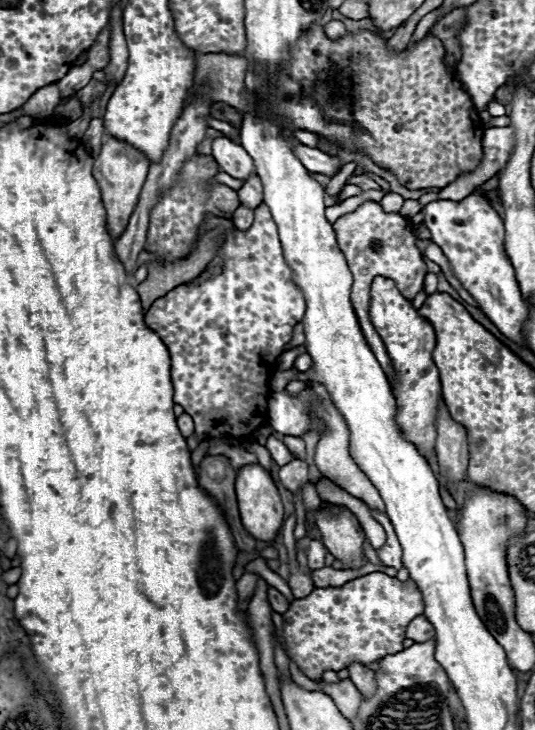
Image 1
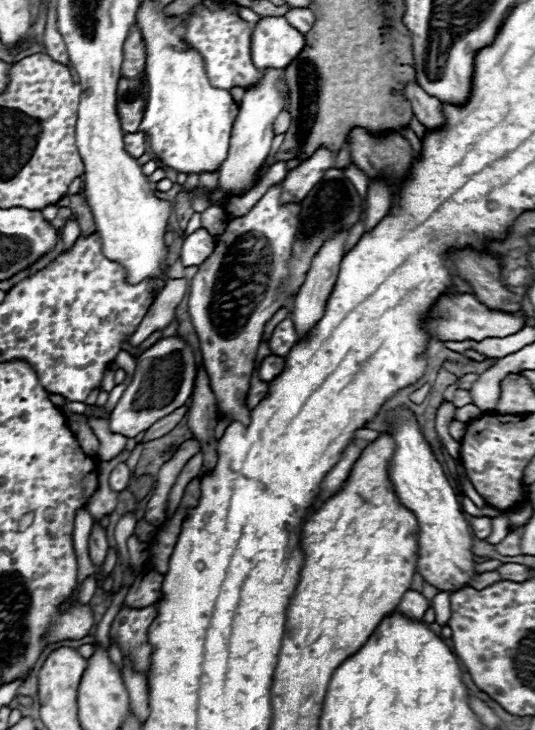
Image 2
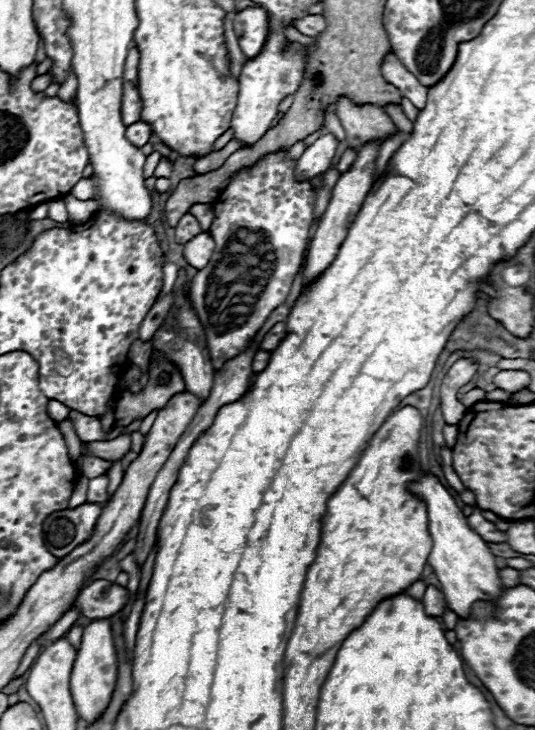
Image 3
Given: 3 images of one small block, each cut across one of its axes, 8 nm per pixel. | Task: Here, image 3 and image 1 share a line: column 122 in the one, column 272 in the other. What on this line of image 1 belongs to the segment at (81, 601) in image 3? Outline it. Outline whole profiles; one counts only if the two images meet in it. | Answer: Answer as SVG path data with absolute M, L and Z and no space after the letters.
M270 588L270 590L268 590L268 600L270 600L270 604L272 604L272 608L274 608L276 612L284 614L284 612L288 610L288 598L286 598L284 594L280 594L276 588Z

